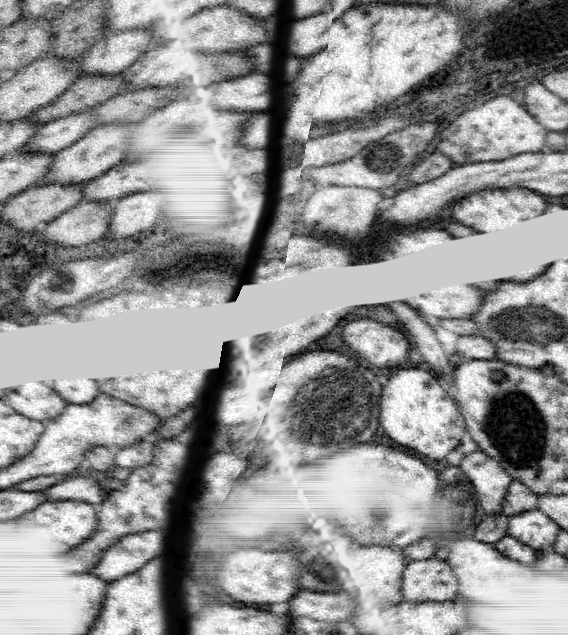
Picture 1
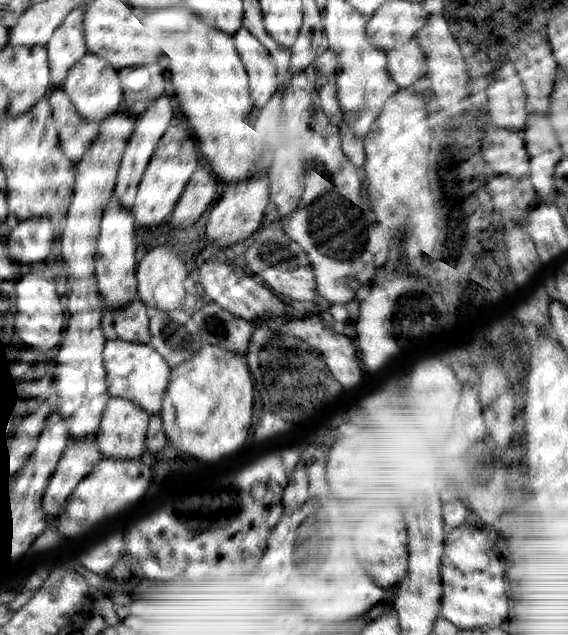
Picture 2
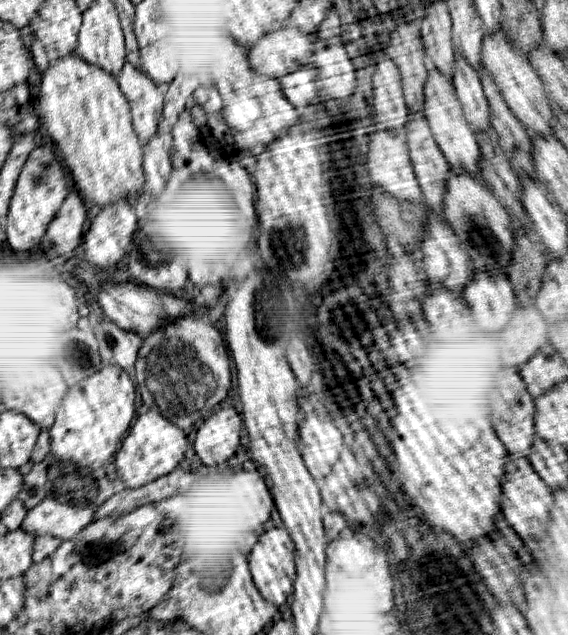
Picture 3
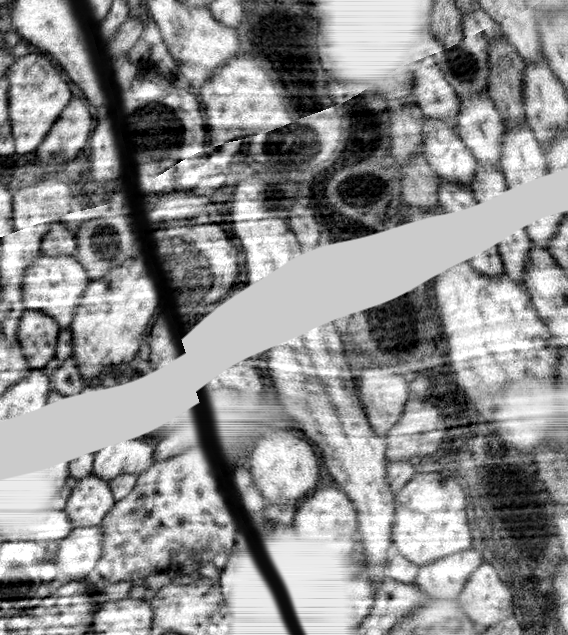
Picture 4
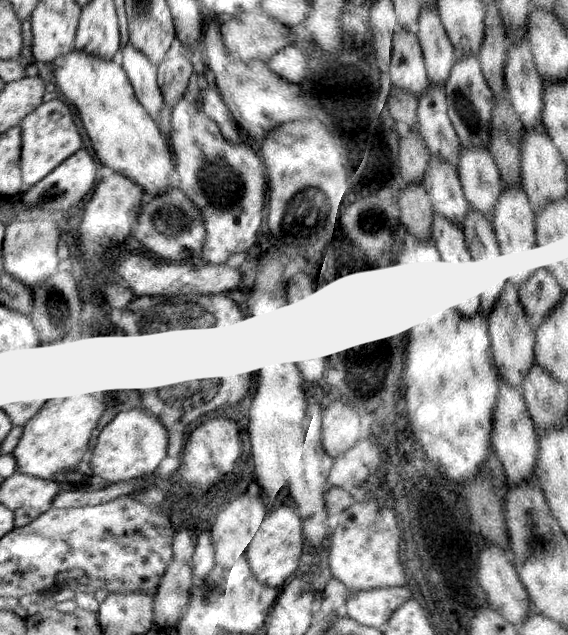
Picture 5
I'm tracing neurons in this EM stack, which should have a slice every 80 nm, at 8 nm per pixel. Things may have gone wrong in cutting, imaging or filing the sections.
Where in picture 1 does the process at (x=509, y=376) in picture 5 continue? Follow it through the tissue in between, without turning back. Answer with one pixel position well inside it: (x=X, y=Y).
(x=299, y=39)

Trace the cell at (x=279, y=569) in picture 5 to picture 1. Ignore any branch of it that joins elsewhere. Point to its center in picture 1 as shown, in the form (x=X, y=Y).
(x=507, y=213)

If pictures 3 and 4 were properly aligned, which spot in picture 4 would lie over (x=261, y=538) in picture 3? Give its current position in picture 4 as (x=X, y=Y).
(x=312, y=496)

